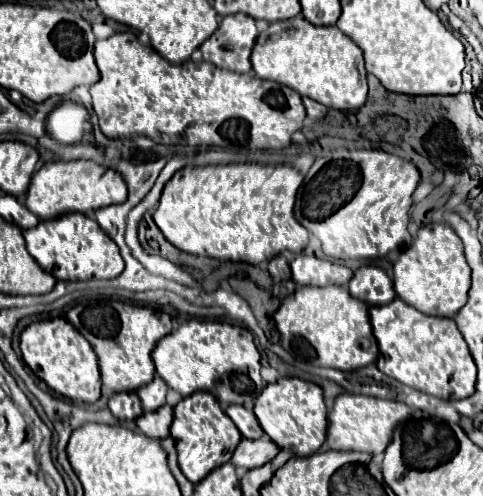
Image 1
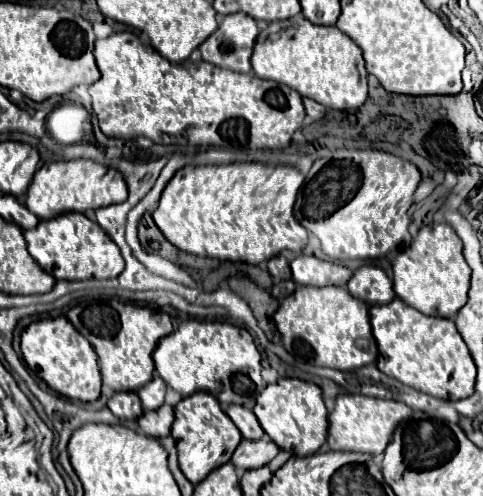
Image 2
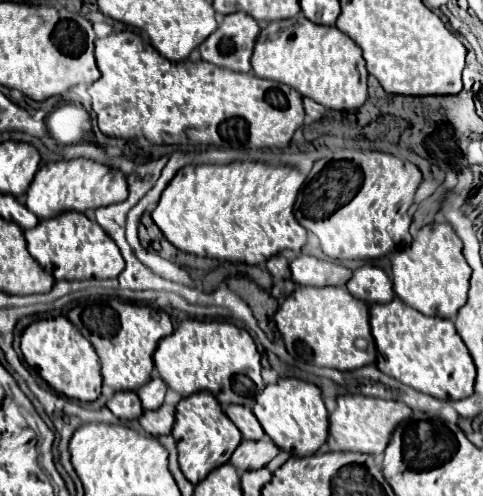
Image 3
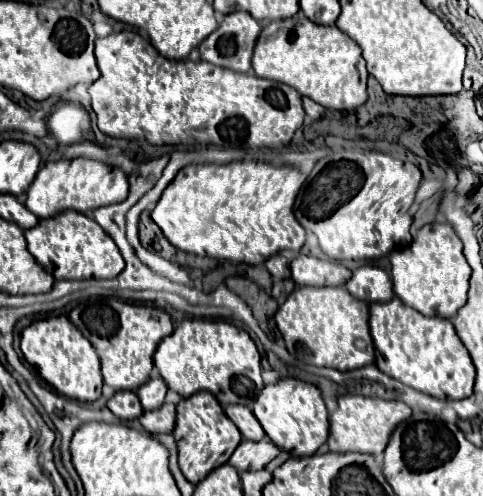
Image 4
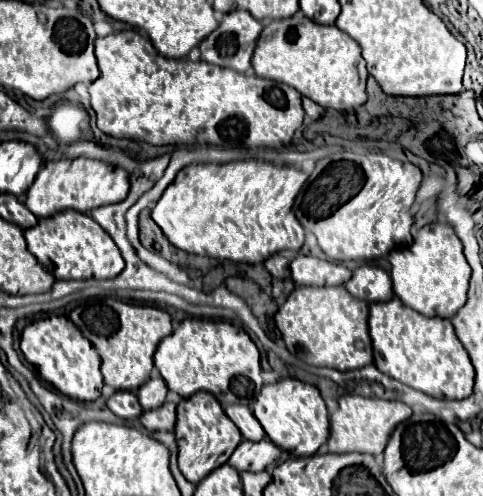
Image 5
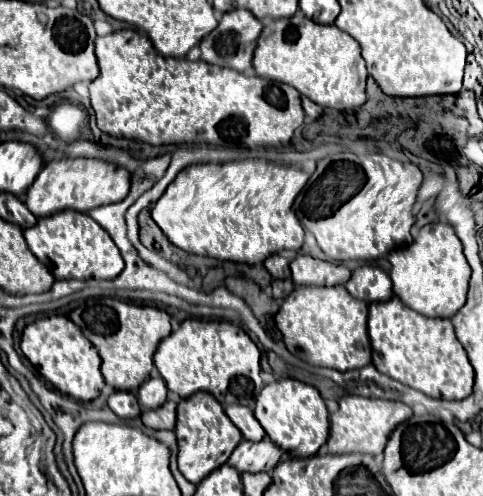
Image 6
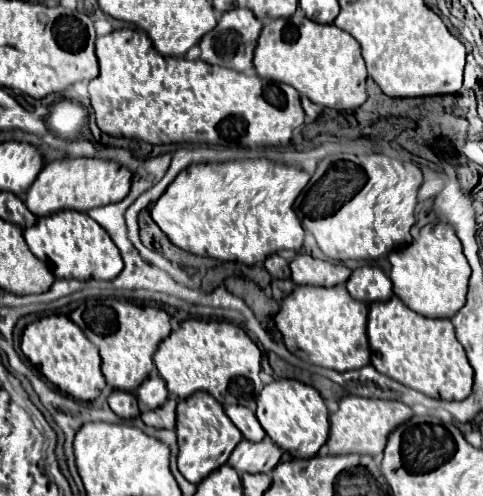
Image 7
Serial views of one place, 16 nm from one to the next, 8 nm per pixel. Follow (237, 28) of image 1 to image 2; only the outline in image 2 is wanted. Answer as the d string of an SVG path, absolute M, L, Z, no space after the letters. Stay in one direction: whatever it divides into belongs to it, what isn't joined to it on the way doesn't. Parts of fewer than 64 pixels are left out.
M244 12L224 16L218 30L200 44L202 60L234 72L250 72L250 56L258 36L256 20Z

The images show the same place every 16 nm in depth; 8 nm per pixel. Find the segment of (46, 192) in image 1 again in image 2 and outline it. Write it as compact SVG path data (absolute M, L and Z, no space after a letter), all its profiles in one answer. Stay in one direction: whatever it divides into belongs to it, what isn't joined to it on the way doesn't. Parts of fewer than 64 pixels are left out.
M58 160L58 162L46 162L34 176L28 194L26 194L26 206L36 214L40 220L48 220L52 216L64 214L64 212L90 212L100 206L110 206L116 202L124 202L128 196L128 186L122 176L122 172L114 168L106 168L102 164L96 164L92 160Z

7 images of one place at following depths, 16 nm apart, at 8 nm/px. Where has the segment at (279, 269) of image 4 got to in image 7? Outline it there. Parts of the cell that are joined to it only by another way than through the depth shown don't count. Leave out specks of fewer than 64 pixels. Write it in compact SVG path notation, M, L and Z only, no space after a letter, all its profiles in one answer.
M272 254L266 258L264 268L272 274L272 278L290 278L290 268L288 262L284 258L280 258L278 254Z

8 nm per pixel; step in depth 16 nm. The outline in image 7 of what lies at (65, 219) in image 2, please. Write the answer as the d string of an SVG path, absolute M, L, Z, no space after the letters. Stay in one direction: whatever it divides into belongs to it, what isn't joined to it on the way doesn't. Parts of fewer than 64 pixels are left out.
M60 210L36 220L32 228L24 230L28 248L52 270L56 278L76 280L112 280L122 270L122 256L108 232L88 214L76 210Z

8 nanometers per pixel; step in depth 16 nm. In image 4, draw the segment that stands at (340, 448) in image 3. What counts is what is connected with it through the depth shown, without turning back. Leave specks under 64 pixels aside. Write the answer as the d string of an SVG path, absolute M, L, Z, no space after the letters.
M344 394L338 398L338 408L330 414L330 452L362 452L362 454L382 454L394 428L412 416L410 406L396 400L366 398L356 394Z

